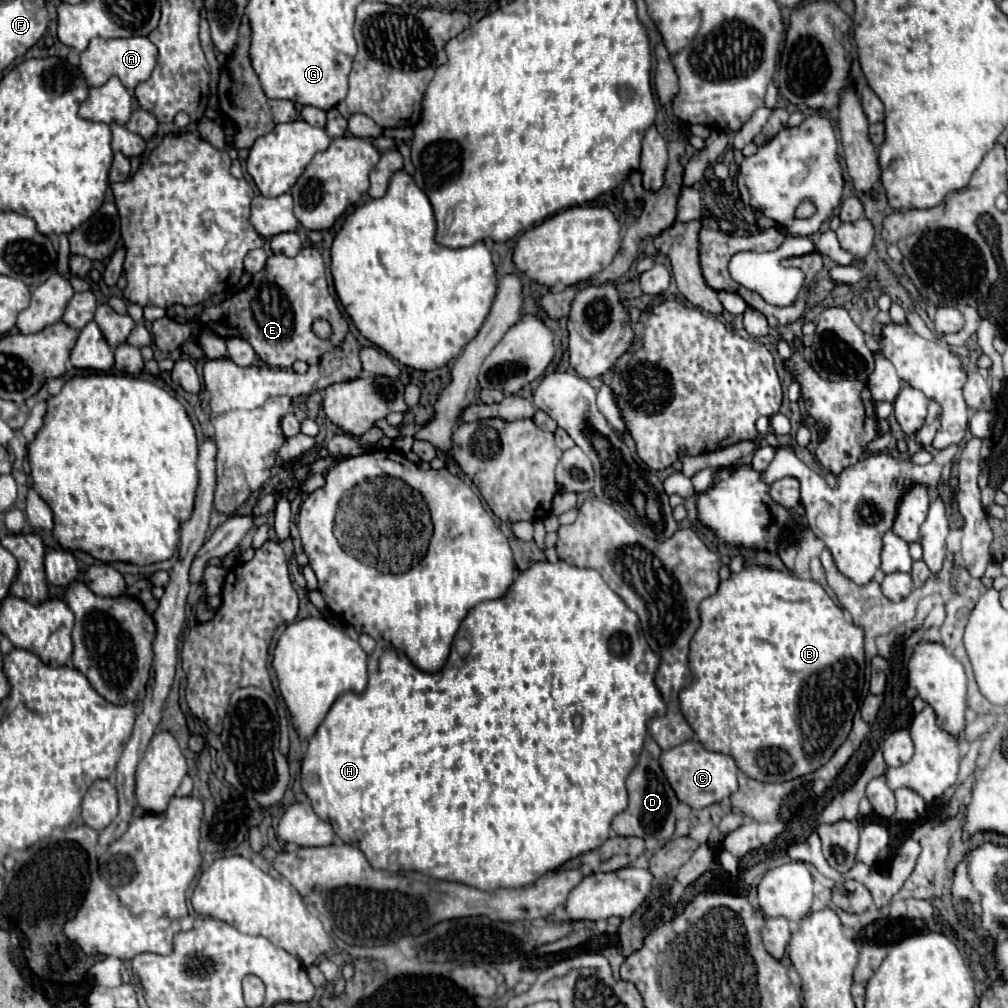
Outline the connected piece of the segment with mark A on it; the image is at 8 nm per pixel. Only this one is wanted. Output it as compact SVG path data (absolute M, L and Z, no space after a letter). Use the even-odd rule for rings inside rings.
M145 36L111 38L111 40L93 38L89 42L89 46L81 52L79 68L81 68L81 72L83 72L89 86L103 86L111 76L117 76L125 88L133 90L139 82L149 78L149 74L153 72L155 56L157 56L157 48Z

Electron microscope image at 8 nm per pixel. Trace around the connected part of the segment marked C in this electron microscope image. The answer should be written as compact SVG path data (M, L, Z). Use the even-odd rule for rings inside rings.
M683 742L681 746L675 746L673 750L667 750L661 754L661 766L665 770L665 776L669 778L669 784L673 786L677 798L681 802L687 802L691 808L705 808L715 802L725 800L733 792L737 792L737 764L731 756L709 752L699 742Z

